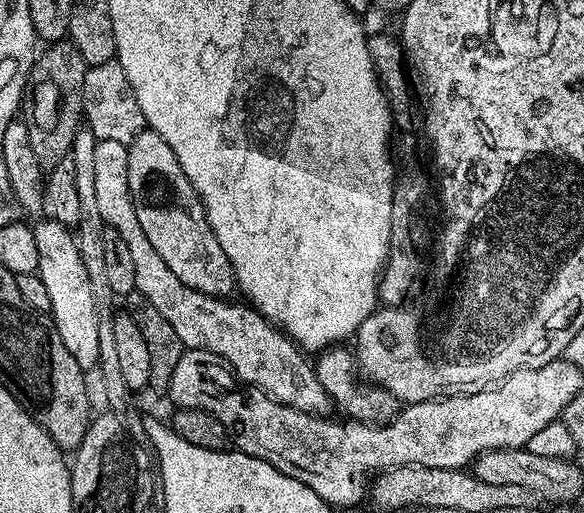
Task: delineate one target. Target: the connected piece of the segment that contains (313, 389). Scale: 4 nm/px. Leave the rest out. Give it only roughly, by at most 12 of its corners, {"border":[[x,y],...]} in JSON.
{"border":[[97,141],[104,226],[137,292],[187,349],[316,415],[332,399],[304,350],[254,307],[210,297],[153,251],[129,195],[127,146]]}

